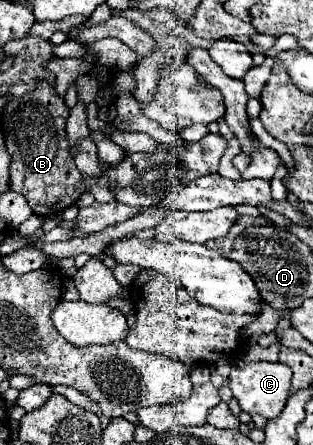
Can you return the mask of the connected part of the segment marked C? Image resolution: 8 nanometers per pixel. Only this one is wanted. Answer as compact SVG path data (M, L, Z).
M238 362L232 366L230 370L230 390L232 390L232 396L238 400L240 408L244 412L248 412L250 416L254 414L260 414L264 418L276 418L288 396L290 396L290 378L292 378L292 372L290 368L282 366L280 362Z

